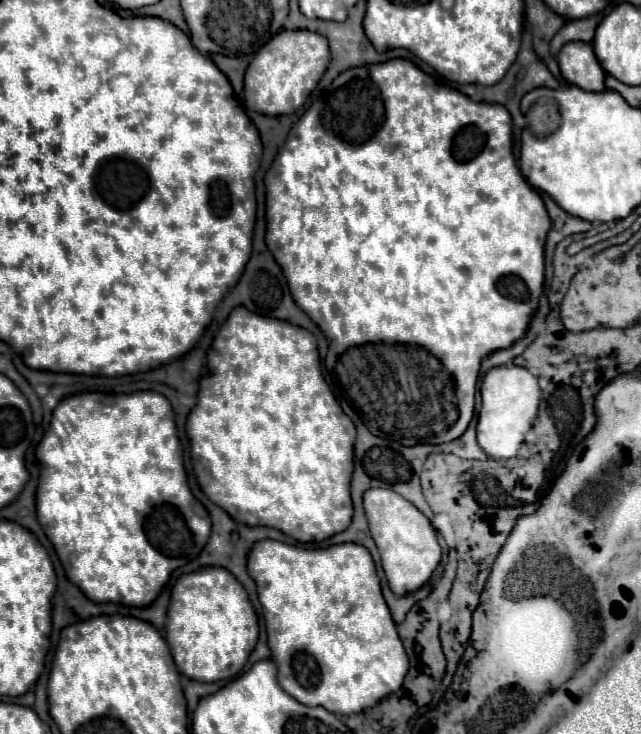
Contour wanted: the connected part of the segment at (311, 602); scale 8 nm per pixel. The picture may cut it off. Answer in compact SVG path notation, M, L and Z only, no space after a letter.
M262 540L262 542L256 542L256 546L252 546L252 550L248 554L248 574L254 578L256 588L258 588L258 600L262 604L266 630L268 630L268 646L272 650L272 660L278 666L278 682L300 704L322 706L334 714L356 714L368 706L374 706L378 700L396 692L402 686L404 676L408 672L408 656L406 656L406 648L404 648L404 644L396 632L392 614L390 614L390 610L382 598L380 578L376 574L374 560L372 560L368 548L354 544L354 542L334 544L328 548L296 548L296 546L290 546L286 542L278 542L278 540Z

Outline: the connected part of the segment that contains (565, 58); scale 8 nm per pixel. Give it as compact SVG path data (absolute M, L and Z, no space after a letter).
M568 42L568 46L562 46L558 54L558 64L562 76L586 90L586 92L602 92L604 90L604 78L606 72L598 64L594 50L586 42Z

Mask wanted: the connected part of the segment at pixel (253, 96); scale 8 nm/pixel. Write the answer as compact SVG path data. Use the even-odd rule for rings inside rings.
M282 30L262 46L254 60L246 68L244 76L244 100L248 108L258 106L258 112L268 116L294 114L308 98L308 94L316 88L318 80L326 72L328 66L328 40L310 30Z

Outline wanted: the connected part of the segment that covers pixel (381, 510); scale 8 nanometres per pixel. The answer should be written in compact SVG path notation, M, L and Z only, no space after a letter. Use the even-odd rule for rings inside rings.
M388 488L366 490L364 510L392 592L396 596L406 596L418 590L432 576L442 556L442 550L436 540L436 530L432 528L430 520L412 502Z

